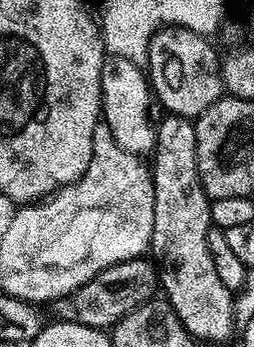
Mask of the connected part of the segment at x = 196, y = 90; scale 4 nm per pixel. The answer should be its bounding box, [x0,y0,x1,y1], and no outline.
[146,26,225,118]

